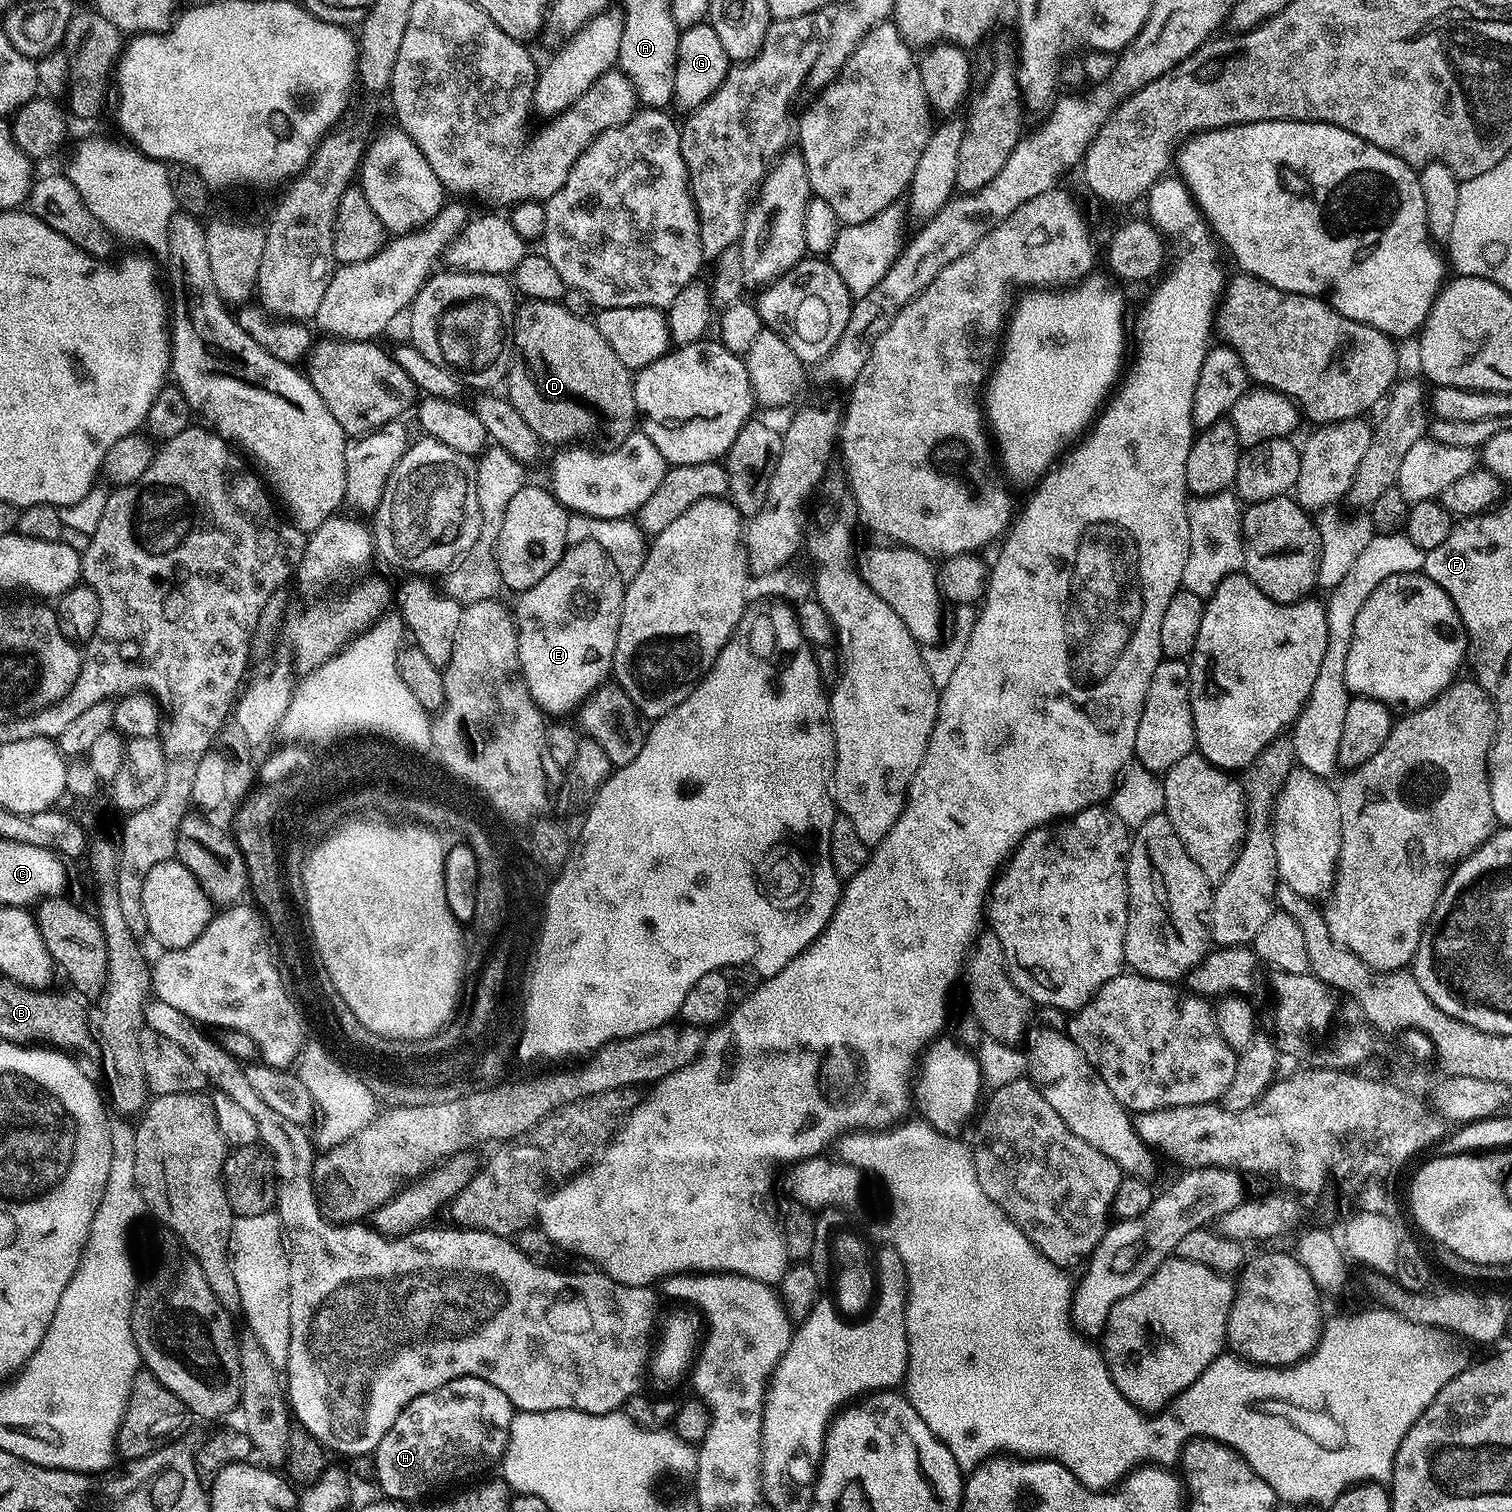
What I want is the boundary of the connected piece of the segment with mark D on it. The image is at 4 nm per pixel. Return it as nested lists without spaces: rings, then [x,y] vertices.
[[[525,299],[517,307],[506,395],[545,445],[587,442],[596,450],[618,447],[638,424],[633,379],[591,319],[570,314],[555,300]]]

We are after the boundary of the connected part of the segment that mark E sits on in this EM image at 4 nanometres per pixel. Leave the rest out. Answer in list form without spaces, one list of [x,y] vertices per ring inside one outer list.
[[[583,540],[565,551],[558,566],[554,566],[542,582],[519,593],[517,600],[520,601],[514,604],[514,615],[520,671],[541,712],[551,714],[579,709],[580,703],[612,676],[612,659],[622,618],[625,587],[626,581],[618,574],[618,566],[614,566],[606,550],[594,542]]]

